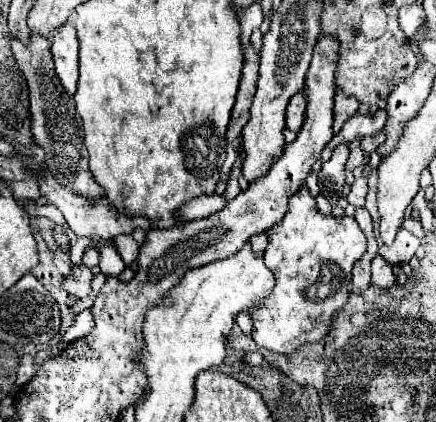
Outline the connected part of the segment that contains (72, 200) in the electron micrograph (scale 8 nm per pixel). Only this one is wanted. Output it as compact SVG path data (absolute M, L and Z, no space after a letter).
M39 171L39 191L41 191L41 197L47 199L47 203L53 203L63 213L67 225L71 227L71 231L77 237L99 237L99 239L107 239L109 241L109 239L115 239L121 233L131 233L137 227L143 227L143 229L149 227L147 219L143 219L143 217L129 219L125 215L119 215L117 211L111 211L107 199L103 199L99 203L91 203L91 201L87 201L83 197L73 195L71 191L61 187L53 177L49 177L47 171Z

